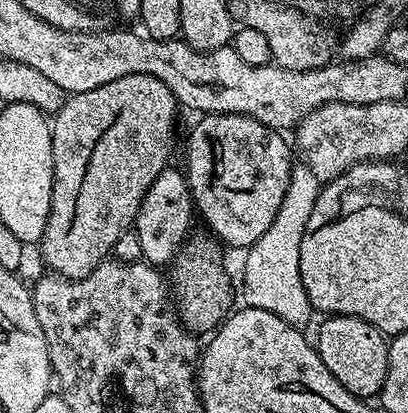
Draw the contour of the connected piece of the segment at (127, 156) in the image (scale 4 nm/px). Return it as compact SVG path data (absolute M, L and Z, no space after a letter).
M128 74L128 78L116 78L116 82L104 82L104 86L96 86L96 90L75 92L65 97L62 108L52 116L50 130L52 134L52 162L54 163L52 206L48 214L48 226L44 226L44 234L40 241L42 260L50 267L47 269L53 275L63 276L69 280L79 280L92 274L92 270L96 270L96 266L113 253L116 238L120 238L120 234L133 229L134 220L138 217L140 210L140 202L144 202L152 182L156 182L158 175L171 163L170 155L174 152L174 123L178 120L178 112L180 113L180 105L178 99L172 94L172 90L168 90L168 86L164 86L164 82L160 82L160 78L152 78L148 74Z

